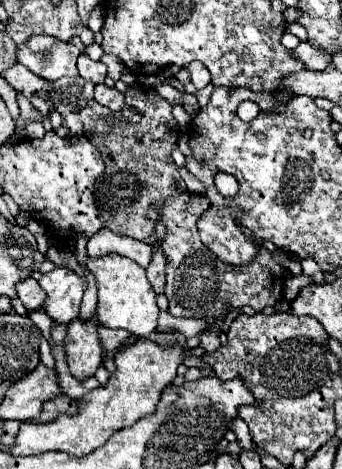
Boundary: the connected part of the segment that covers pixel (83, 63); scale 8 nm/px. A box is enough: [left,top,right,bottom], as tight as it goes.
[78,53,106,85]

